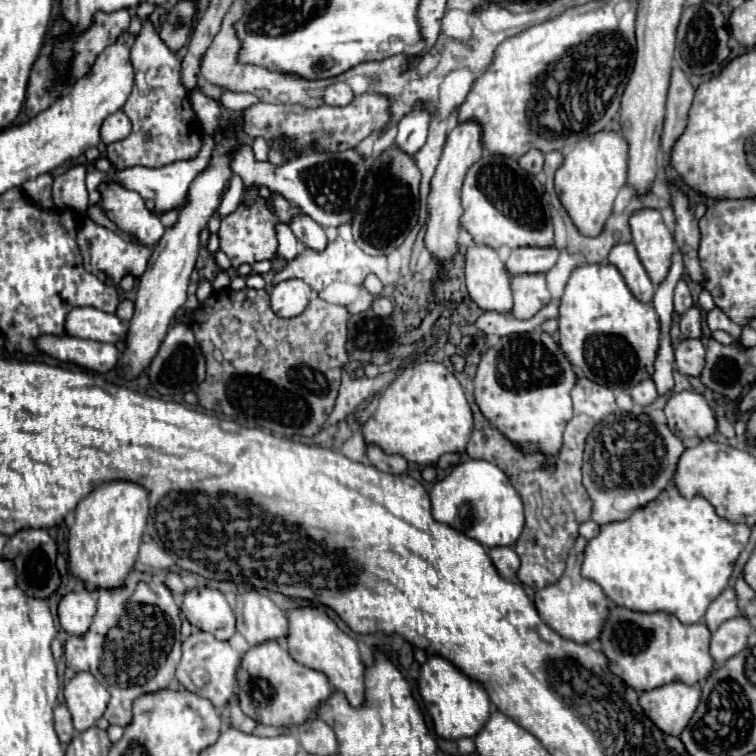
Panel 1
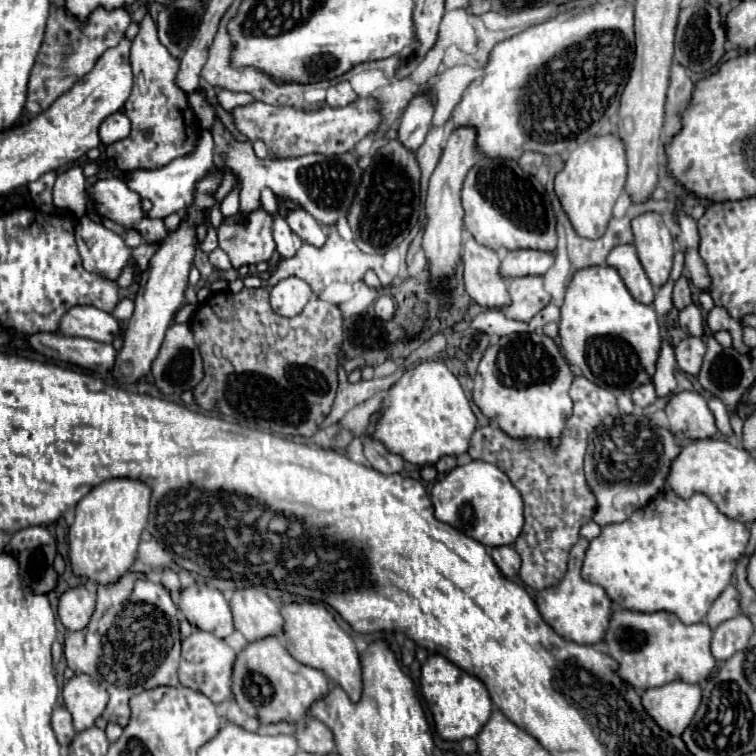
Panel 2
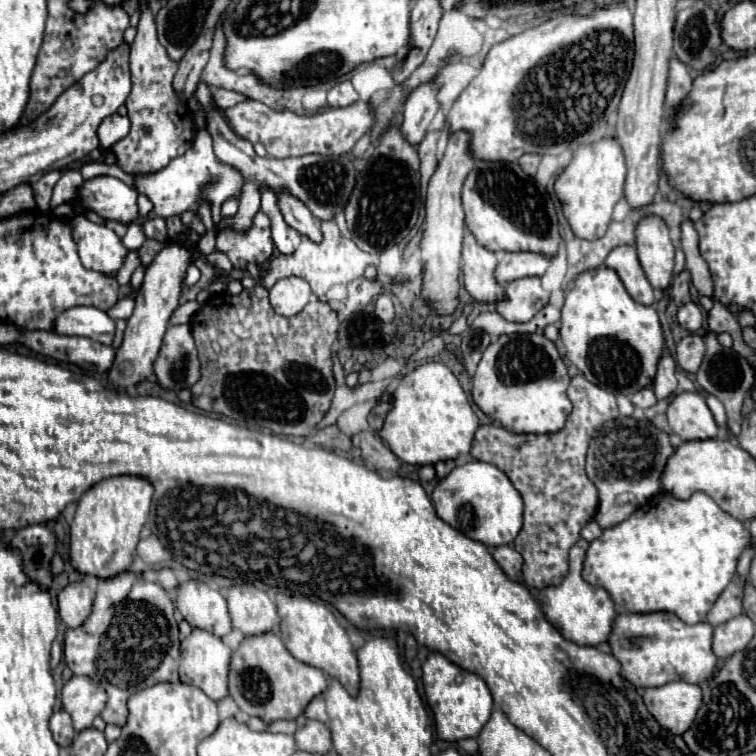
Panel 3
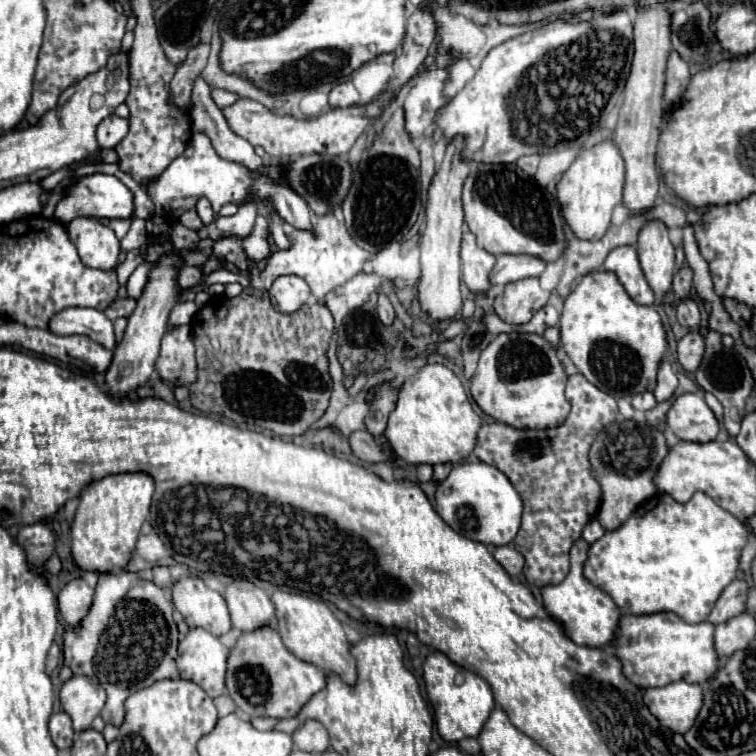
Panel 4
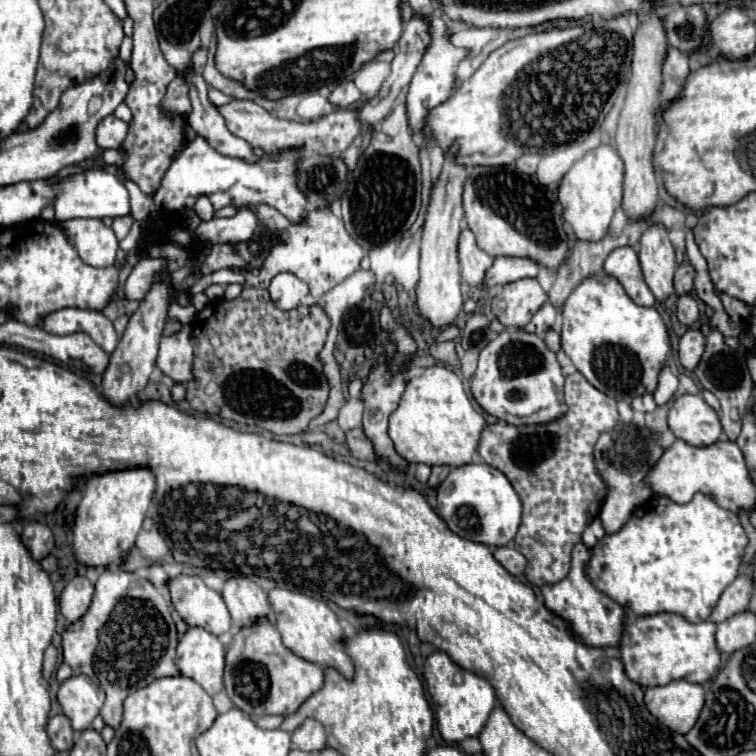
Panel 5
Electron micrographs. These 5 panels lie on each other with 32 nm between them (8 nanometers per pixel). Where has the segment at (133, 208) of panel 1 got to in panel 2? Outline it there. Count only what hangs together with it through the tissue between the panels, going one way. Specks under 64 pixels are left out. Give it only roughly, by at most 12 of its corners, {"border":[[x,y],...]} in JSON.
{"border":[[98,180],[88,194],[100,216],[144,242],[164,238],[160,218],[150,218],[142,198],[122,180]]}

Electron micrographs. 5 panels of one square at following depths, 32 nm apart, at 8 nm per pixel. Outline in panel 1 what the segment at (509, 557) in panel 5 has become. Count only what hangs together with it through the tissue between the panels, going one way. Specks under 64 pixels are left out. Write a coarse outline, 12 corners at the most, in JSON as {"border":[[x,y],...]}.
{"border":[[490,548],[502,578],[512,580],[520,560],[512,548]]}

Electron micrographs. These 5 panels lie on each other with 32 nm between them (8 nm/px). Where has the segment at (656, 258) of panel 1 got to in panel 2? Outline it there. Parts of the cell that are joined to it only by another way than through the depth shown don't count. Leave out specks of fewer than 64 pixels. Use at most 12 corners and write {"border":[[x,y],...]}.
{"border":[[658,212],[632,220],[634,246],[654,288],[672,270],[674,240]]}

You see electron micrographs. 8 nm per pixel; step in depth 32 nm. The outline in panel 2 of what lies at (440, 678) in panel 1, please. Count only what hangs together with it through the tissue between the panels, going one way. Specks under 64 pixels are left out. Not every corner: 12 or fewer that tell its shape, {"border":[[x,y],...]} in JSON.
{"border":[[440,654],[420,688],[444,740],[474,738],[490,718],[486,686]]}

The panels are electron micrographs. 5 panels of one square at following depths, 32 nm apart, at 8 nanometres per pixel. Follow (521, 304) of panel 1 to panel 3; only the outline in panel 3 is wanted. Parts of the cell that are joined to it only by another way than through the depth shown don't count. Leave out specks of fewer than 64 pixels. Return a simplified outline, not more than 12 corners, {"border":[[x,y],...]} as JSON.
{"border":[[538,276],[508,282],[496,310],[528,322],[550,300]]}

